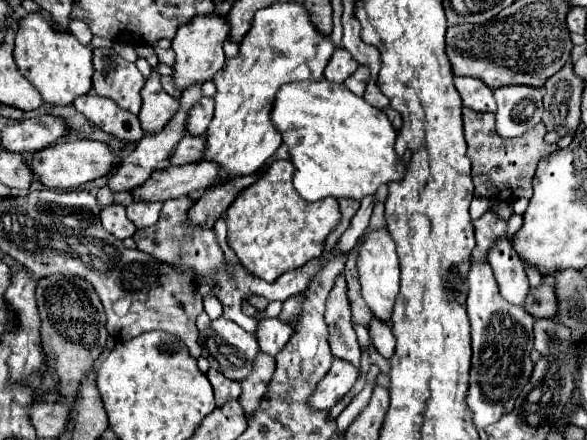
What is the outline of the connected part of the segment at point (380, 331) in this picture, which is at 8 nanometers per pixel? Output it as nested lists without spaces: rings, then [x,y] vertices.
[[[373,319],[371,327],[369,327],[369,333],[371,333],[371,339],[373,339],[373,345],[375,345],[377,353],[385,359],[391,359],[393,351],[395,351],[395,337],[393,337],[391,327],[387,323],[379,321],[379,319]]]

